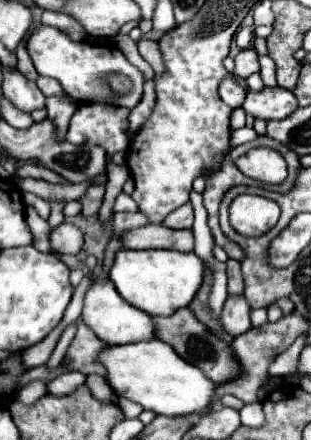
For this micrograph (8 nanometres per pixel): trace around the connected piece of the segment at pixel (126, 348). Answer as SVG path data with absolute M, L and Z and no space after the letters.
M160 339L108 347L98 355L98 359L108 369L108 381L114 393L140 403L144 409L166 417L202 417L212 411L218 385L198 367L186 363L168 343L162 343Z

